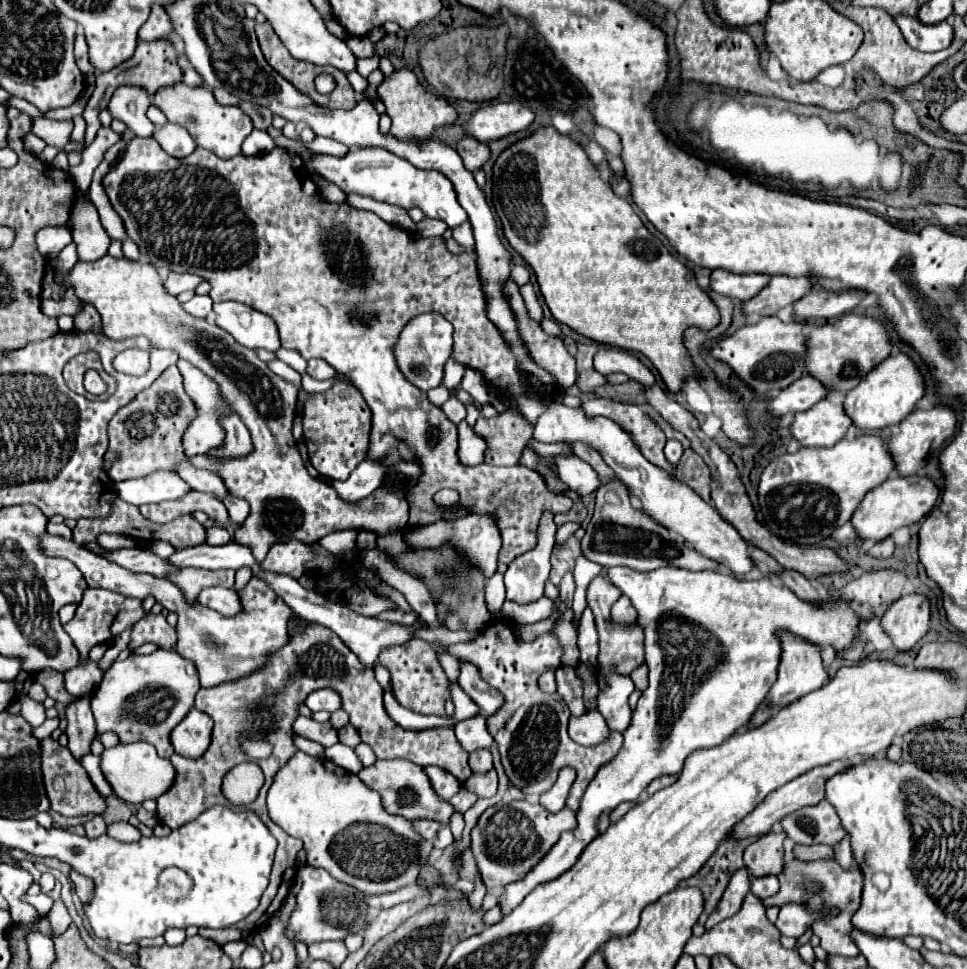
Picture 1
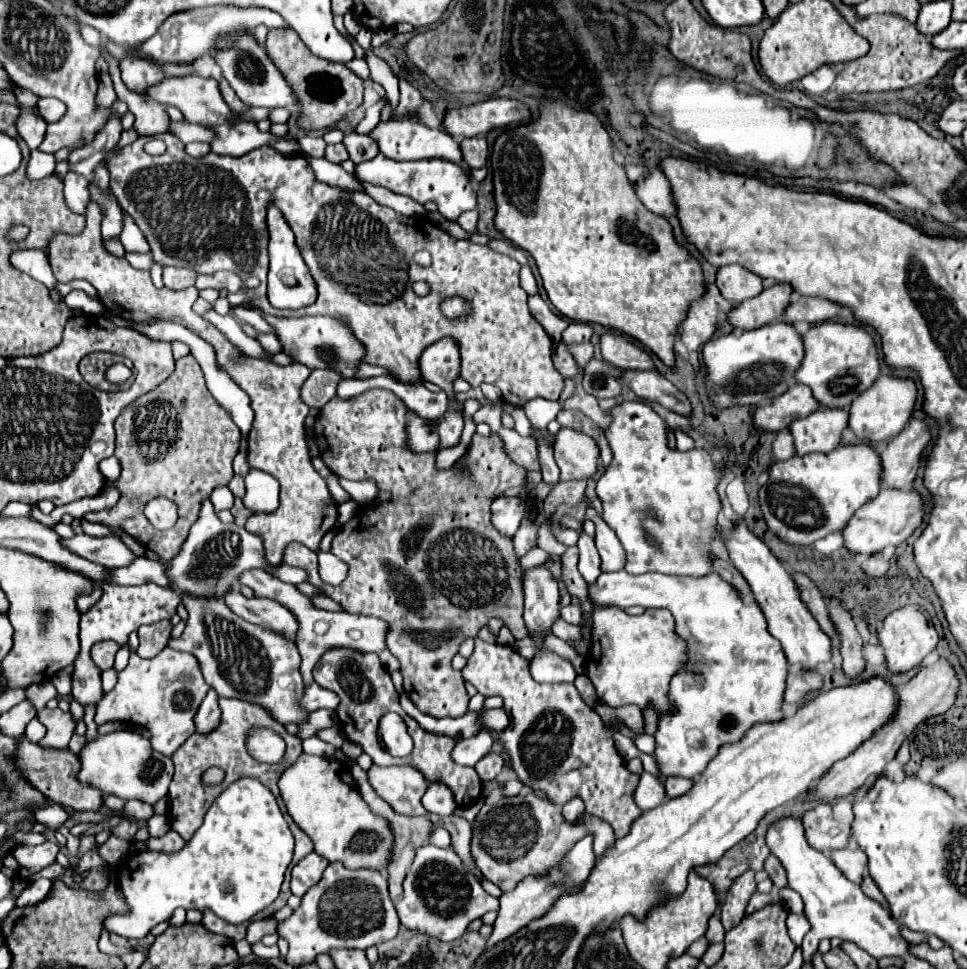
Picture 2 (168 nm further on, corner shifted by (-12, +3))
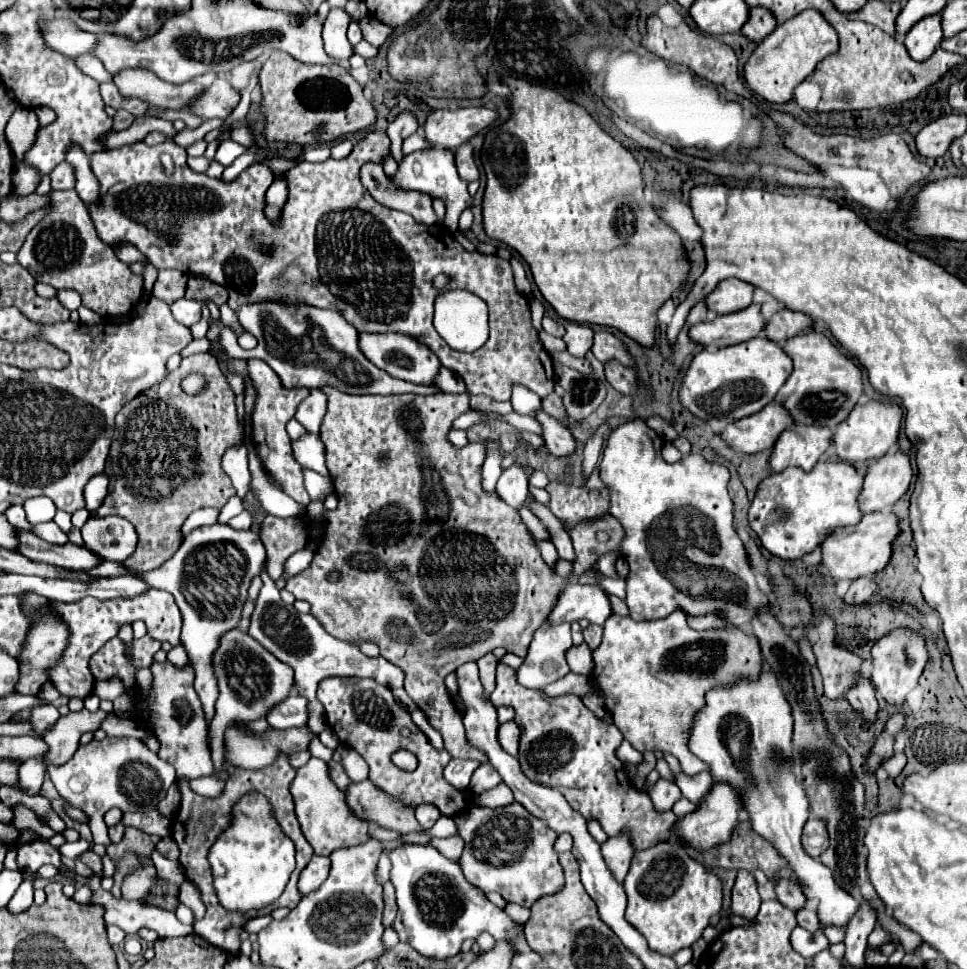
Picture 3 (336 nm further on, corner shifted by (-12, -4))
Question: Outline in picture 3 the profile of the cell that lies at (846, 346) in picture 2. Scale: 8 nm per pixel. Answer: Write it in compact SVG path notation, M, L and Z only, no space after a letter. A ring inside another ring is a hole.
M805 333L785 341L783 351L793 359L793 373L775 395L775 403L787 409L789 417L797 425L817 425L835 429L847 419L859 397L863 395L863 373L859 365L847 359L837 345L833 345L821 333Z

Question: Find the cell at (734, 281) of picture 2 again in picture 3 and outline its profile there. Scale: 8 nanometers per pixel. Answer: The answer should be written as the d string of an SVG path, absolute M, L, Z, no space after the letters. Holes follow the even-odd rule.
M725 279L715 287L715 291L707 295L705 301L707 301L707 309L715 311L717 315L735 313L751 305L753 285L741 279Z

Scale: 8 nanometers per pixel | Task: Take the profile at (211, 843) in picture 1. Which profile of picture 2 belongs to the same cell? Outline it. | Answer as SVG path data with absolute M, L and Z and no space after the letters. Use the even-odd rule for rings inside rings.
M253 778L233 782L213 802L205 822L177 852L129 852L115 868L129 912L105 920L109 932L123 938L145 938L153 926L167 922L177 908L213 910L219 918L241 924L279 896L283 874L293 856L293 834L267 786Z

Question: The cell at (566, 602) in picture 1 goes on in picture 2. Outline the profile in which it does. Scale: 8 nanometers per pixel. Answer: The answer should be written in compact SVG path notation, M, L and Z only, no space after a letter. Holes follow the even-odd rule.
M569 604L565 608L561 608L561 616L569 622L569 624L577 624L579 618L581 618L581 610L577 604Z

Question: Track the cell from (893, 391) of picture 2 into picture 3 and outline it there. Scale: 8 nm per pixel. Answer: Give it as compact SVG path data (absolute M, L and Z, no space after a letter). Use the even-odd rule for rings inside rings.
M869 401L865 405L855 405L851 415L833 433L835 453L845 463L879 459L897 443L899 425L901 425L901 409L897 405L887 405L881 401Z

